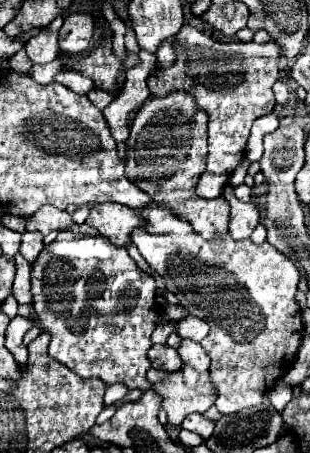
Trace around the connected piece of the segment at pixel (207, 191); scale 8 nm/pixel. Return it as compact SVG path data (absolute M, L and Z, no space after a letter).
M183 25L181 33L177 33L177 37L173 39L173 51L175 51L175 63L169 67L157 67L149 77L147 77L147 85L149 85L149 99L153 97L165 97L171 91L187 91L193 95L195 103L199 105L199 109L203 109L209 115L209 123L207 123L207 135L209 135L209 155L207 155L207 171L201 175L199 183L197 183L197 193L199 197L205 199L213 199L219 197L223 187L229 183L231 173L235 171L235 167L241 163L243 159L243 151L247 145L247 137L249 137L249 129L253 125L255 119L267 115L273 111L275 107L275 97L273 97L273 83L279 79L279 61L283 57L281 47L277 41L267 41L267 43L221 43L221 41L213 41L209 35L203 35L201 31L197 31L191 25Z

